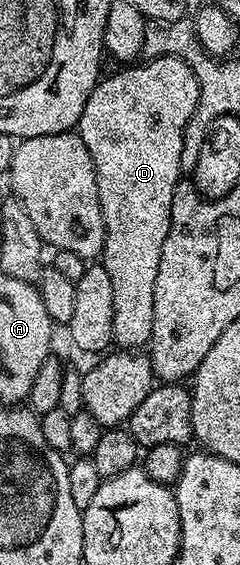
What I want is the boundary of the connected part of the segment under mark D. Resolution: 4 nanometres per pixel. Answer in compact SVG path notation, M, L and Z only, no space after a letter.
M153 56L135 66L121 68L124 69L113 76L105 75L90 98L86 98L78 135L86 150L90 150L98 182L98 202L104 223L102 263L114 286L112 344L120 350L140 350L154 330L154 278L158 278L162 242L166 242L170 230L174 190L182 178L184 131L200 104L200 83L181 56Z

